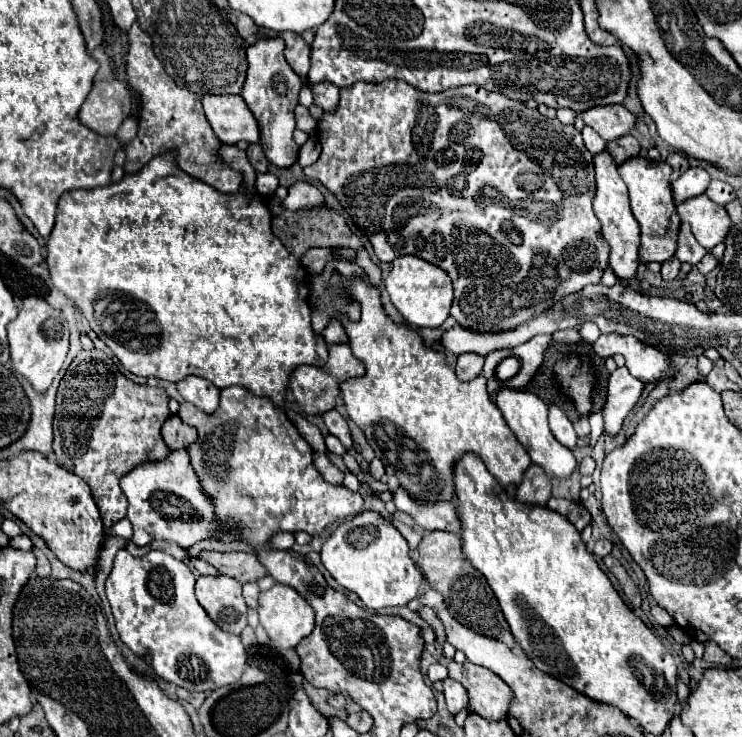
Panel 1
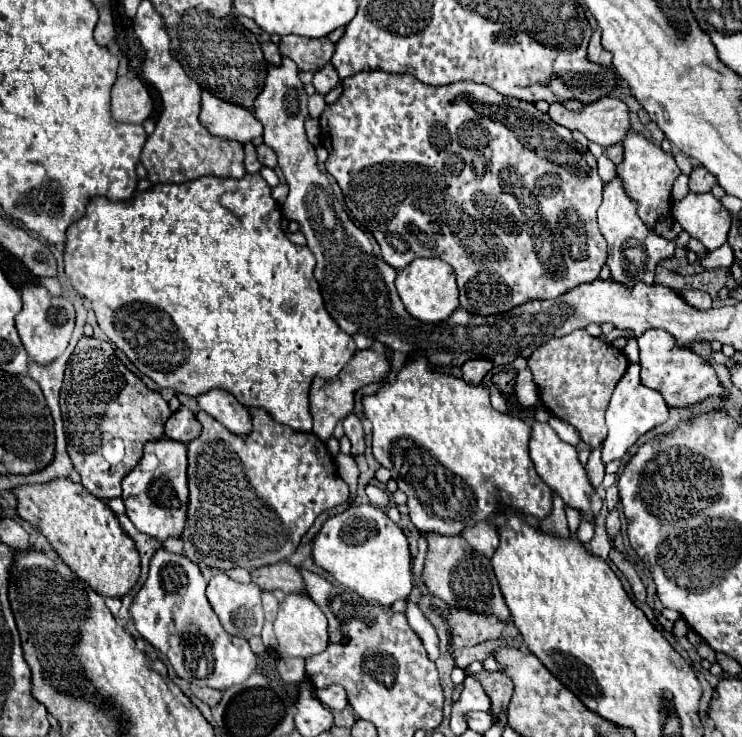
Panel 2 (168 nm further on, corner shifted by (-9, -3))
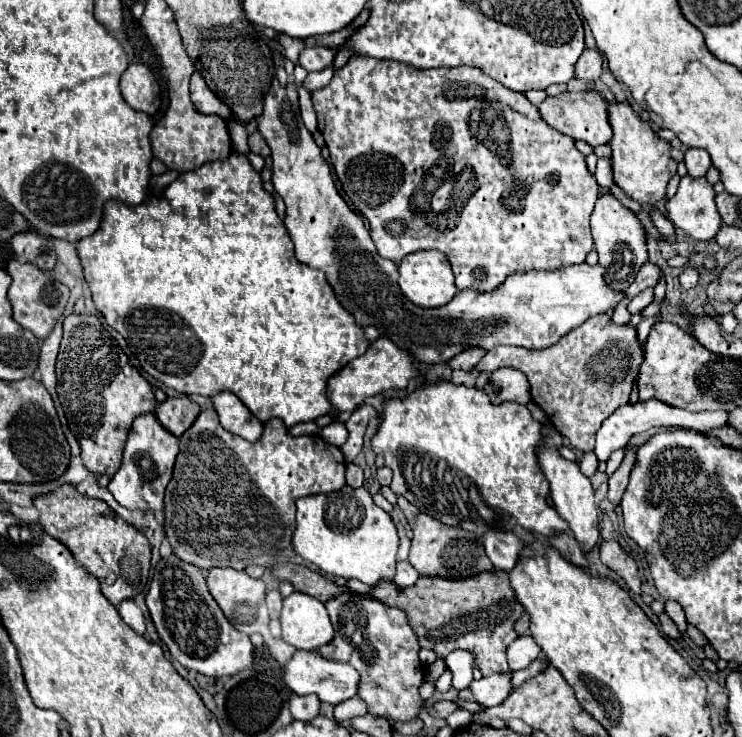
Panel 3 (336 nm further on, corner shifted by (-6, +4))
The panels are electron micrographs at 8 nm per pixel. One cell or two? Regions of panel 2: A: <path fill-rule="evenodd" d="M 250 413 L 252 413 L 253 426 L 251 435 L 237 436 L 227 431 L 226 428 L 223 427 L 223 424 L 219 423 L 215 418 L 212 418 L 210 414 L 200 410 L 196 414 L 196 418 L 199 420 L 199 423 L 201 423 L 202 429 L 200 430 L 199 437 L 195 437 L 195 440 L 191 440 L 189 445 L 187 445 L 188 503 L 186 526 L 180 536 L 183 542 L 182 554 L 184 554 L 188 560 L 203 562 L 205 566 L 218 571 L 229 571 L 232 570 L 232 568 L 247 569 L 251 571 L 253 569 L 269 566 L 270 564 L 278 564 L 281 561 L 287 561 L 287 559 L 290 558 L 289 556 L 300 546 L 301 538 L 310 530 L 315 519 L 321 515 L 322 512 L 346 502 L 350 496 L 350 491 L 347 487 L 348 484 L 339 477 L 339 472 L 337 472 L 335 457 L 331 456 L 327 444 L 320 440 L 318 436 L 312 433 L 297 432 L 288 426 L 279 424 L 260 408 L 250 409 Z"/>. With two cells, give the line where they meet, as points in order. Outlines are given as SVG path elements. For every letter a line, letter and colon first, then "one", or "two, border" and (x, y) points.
A: one

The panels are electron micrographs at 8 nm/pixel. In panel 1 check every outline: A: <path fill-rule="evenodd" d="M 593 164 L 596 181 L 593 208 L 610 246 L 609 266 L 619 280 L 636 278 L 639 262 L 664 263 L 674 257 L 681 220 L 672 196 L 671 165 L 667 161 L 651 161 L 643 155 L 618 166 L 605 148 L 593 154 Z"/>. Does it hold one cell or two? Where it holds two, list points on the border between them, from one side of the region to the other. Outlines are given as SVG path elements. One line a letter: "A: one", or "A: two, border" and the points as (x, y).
A: two, border (619, 166), (618, 171), (626, 185), (631, 214), (640, 230), (637, 249), (639, 261)

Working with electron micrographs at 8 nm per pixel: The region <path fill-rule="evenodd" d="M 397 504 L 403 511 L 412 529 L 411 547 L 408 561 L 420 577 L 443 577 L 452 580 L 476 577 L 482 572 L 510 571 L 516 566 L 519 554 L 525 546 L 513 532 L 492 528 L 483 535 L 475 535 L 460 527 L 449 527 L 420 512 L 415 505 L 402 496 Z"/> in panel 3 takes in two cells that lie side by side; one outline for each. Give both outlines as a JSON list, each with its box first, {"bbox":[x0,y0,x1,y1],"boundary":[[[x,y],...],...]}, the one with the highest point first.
[{"bbox":[397,496,495,580],"boundary":[[[402,496],[397,504],[403,511],[407,523],[412,529],[411,547],[408,561],[420,574],[420,577],[443,577],[452,580],[476,577],[482,572],[495,572],[494,564],[486,556],[481,536],[460,527],[449,527],[420,512],[415,505]]]},{"bbox":[481,528,525,572],"boundary":[[[492,528],[481,535],[481,541],[486,552],[486,556],[495,570],[504,572],[510,571],[516,566],[519,554],[525,546],[513,532],[505,529]]]}]

